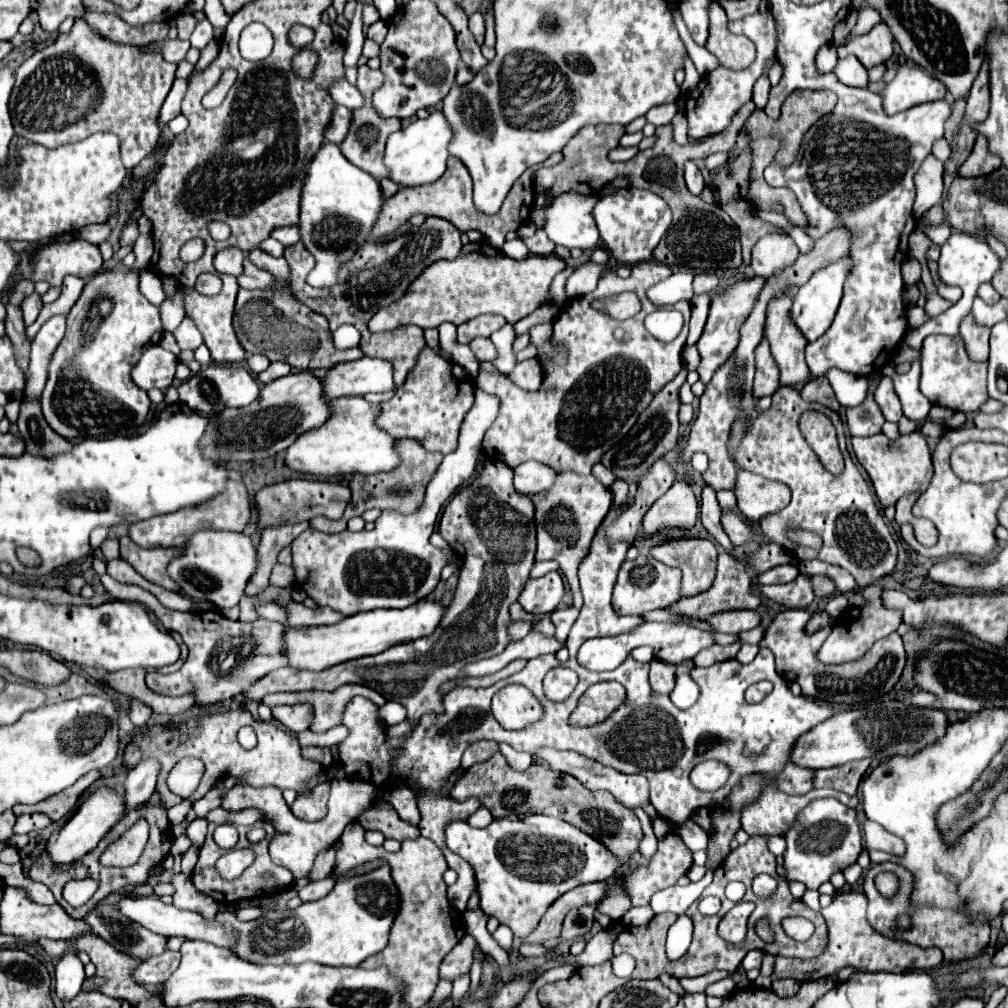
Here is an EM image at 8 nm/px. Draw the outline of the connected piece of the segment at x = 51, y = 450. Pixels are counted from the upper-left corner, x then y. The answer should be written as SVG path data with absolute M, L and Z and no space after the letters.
M39 400L21 401L16 425L26 443L26 451L30 455L52 457L52 455L62 455L62 453L72 451L72 443L68 439L60 437L56 431L52 431L48 427L48 423L44 421Z

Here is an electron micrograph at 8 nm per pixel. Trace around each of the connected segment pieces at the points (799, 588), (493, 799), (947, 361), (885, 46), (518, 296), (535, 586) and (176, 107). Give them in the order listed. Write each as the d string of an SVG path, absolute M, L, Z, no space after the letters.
M800 573L794 581L786 583L786 585L770 585L770 587L762 585L762 593L768 599L772 599L784 607L794 607L794 609L798 609L798 607L804 609L814 601L810 575L804 575L804 573Z
M496 753L484 763L472 765L464 777L452 787L450 791L452 797L456 799L468 799L468 797L478 797L484 807L492 811L494 817L510 817L518 813L540 813L540 815L552 815L558 817L566 823L572 823L580 831L600 839L608 851L612 851L622 867L614 873L614 877L608 879L608 895L604 897L604 903L598 903L598 911L608 915L612 921L620 921L622 915L632 907L628 895L624 895L624 889L620 889L620 883L624 881L624 867L630 865L634 851L638 849L638 843L642 841L642 825L638 817L626 809L624 805L616 803L616 799L608 791L588 791L578 779L556 773L548 767L542 765L530 765L526 771L514 771L502 753Z
M928 335L922 343L922 377L920 391L932 405L948 407L952 411L974 413L988 399L986 393L986 363L974 363L968 359L960 337Z
M884 23L874 25L874 29L868 35L854 37L846 45L838 47L840 57L846 57L846 55L852 53L852 55L858 57L858 61L866 69L888 61L892 51L894 51L894 37L892 37L890 29Z
M486 241L468 243L462 247L456 261L432 263L420 279L416 279L406 295L380 308L368 321L370 331L388 331L406 325L418 325L422 329L440 327L442 323L460 325L476 315L494 313L506 317L508 323L516 323L530 315L536 307L544 305L550 293L554 277L566 269L560 257L526 257L522 261L506 257L502 251L494 249Z
M550 571L540 579L528 579L520 603L526 611L534 611L538 615L552 613L560 605L564 595L564 583L558 571Z
M176 79L160 109L160 123L170 123L176 115L180 115L180 105L186 91L188 91L188 79Z

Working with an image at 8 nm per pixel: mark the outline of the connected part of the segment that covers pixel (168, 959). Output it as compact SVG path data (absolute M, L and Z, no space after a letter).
M164 951L162 955L148 957L134 971L134 979L146 987L158 987L160 983L164 983L164 979L168 979L168 975L172 975L172 971L176 971L178 965L180 965L180 953Z

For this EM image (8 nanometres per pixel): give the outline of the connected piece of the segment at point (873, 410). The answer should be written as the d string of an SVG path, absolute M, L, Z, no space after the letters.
M868 397L858 407L846 409L846 419L848 419L848 431L850 431L850 435L872 437L872 435L882 433L884 415L882 415L880 407L876 405L874 397Z

